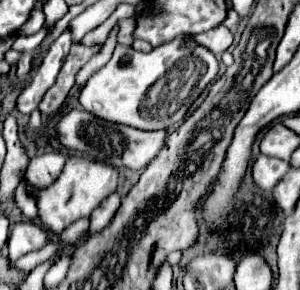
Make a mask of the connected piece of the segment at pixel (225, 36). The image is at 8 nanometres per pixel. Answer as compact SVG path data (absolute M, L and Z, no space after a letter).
M220 24L220 26L216 26L216 28L208 30L208 32L202 32L202 34L182 34L180 38L188 38L188 36L196 44L200 44L200 46L208 48L210 52L214 52L216 56L226 52L232 46L232 40L234 40L234 34L224 24Z

